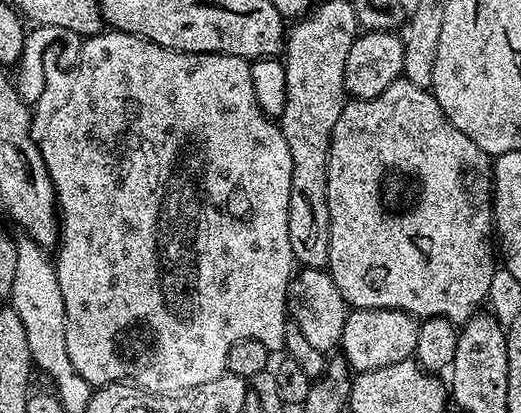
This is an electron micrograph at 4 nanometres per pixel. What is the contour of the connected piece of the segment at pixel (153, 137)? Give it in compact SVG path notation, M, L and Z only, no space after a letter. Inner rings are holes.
M108 28L81 41L78 60L69 70L49 69L46 84L42 88L42 96L38 96L31 111L32 139L36 141L36 146L40 149L42 160L46 164L46 172L56 189L60 237L58 249L55 251L57 254L54 254L54 265L58 276L58 288L62 288L62 300L66 304L66 352L70 352L70 364L74 364L74 368L78 368L78 376L82 376L82 380L86 380L94 388L114 382L123 382L135 384L150 394L184 396L202 384L210 384L210 380L218 380L218 376L226 373L228 368L226 356L230 352L230 344L234 344L238 340L243 338L258 340L262 344L266 344L269 352L284 350L284 325L290 321L288 317L288 283L294 274L294 259L290 248L290 228L288 227L292 161L290 160L290 148L286 148L286 136L282 136L279 125L273 119L267 118L254 100L254 84L250 80L249 59L229 54L184 54L181 50L168 50L165 46L154 44L148 38L139 38L121 30Z

